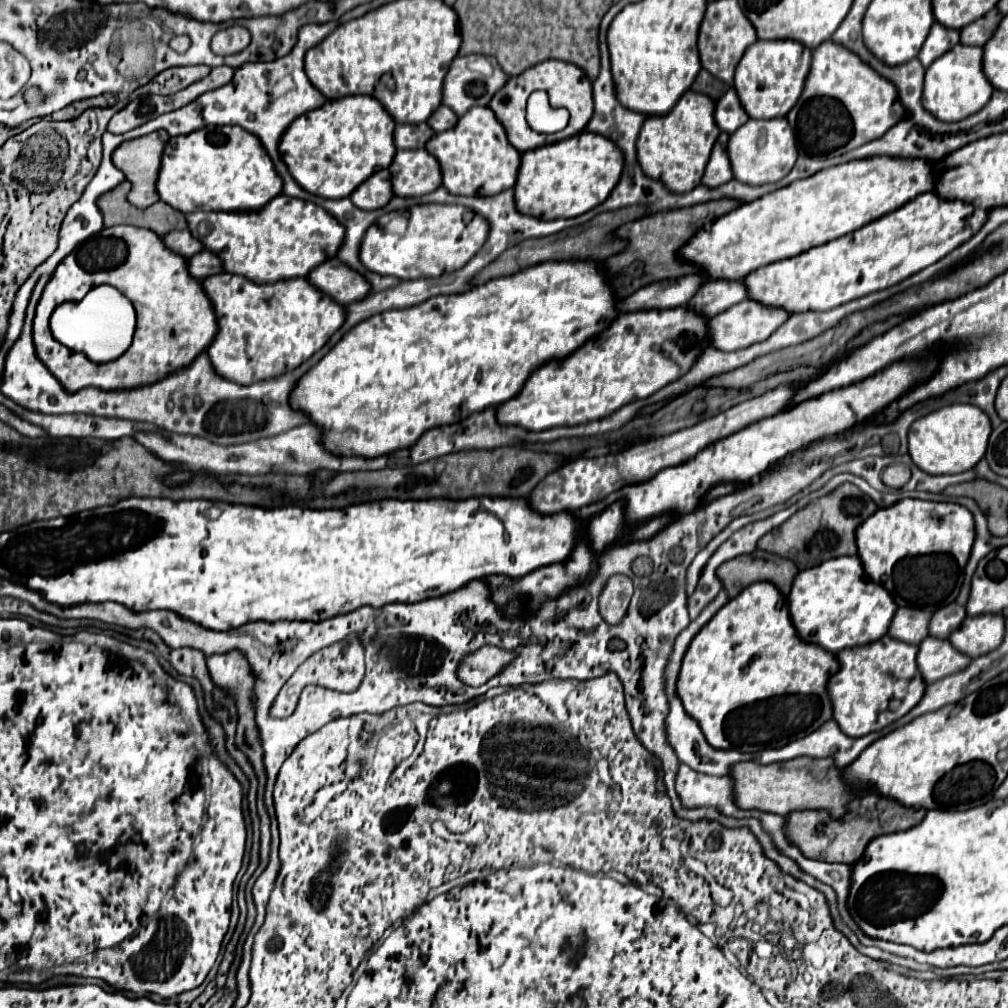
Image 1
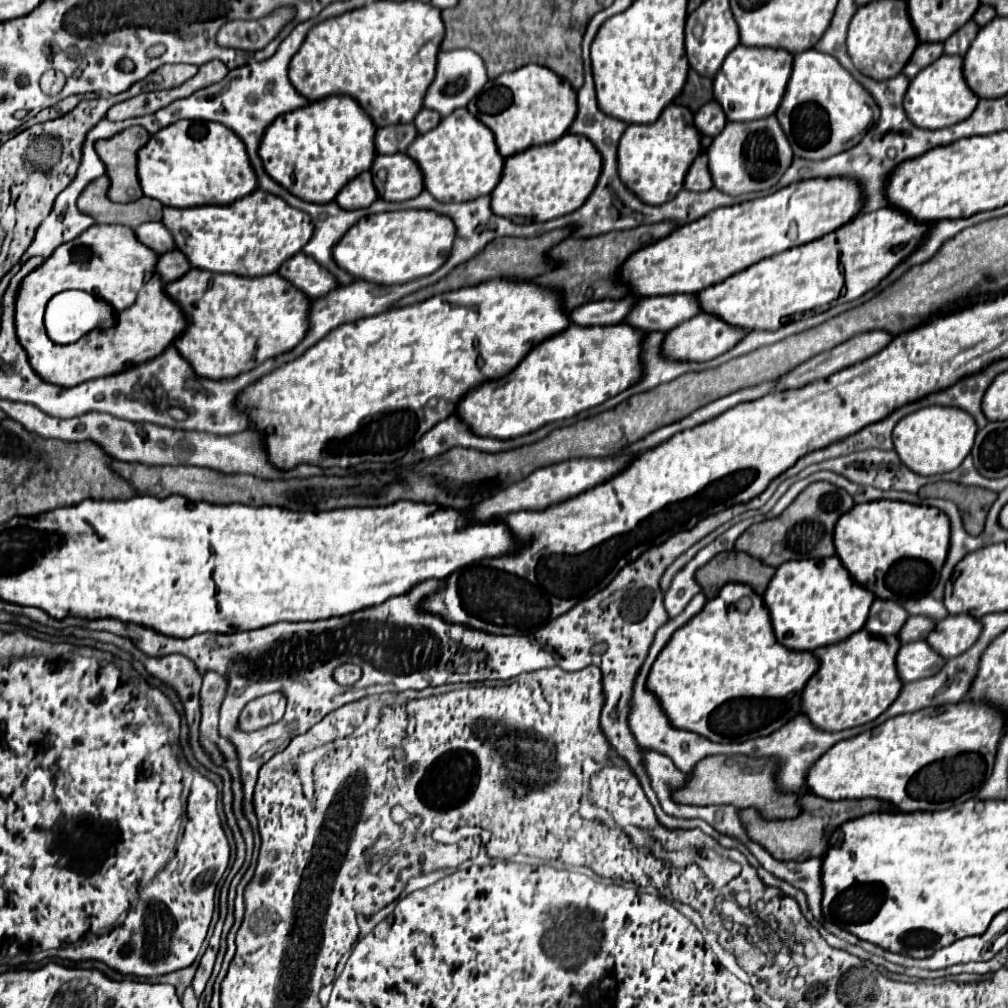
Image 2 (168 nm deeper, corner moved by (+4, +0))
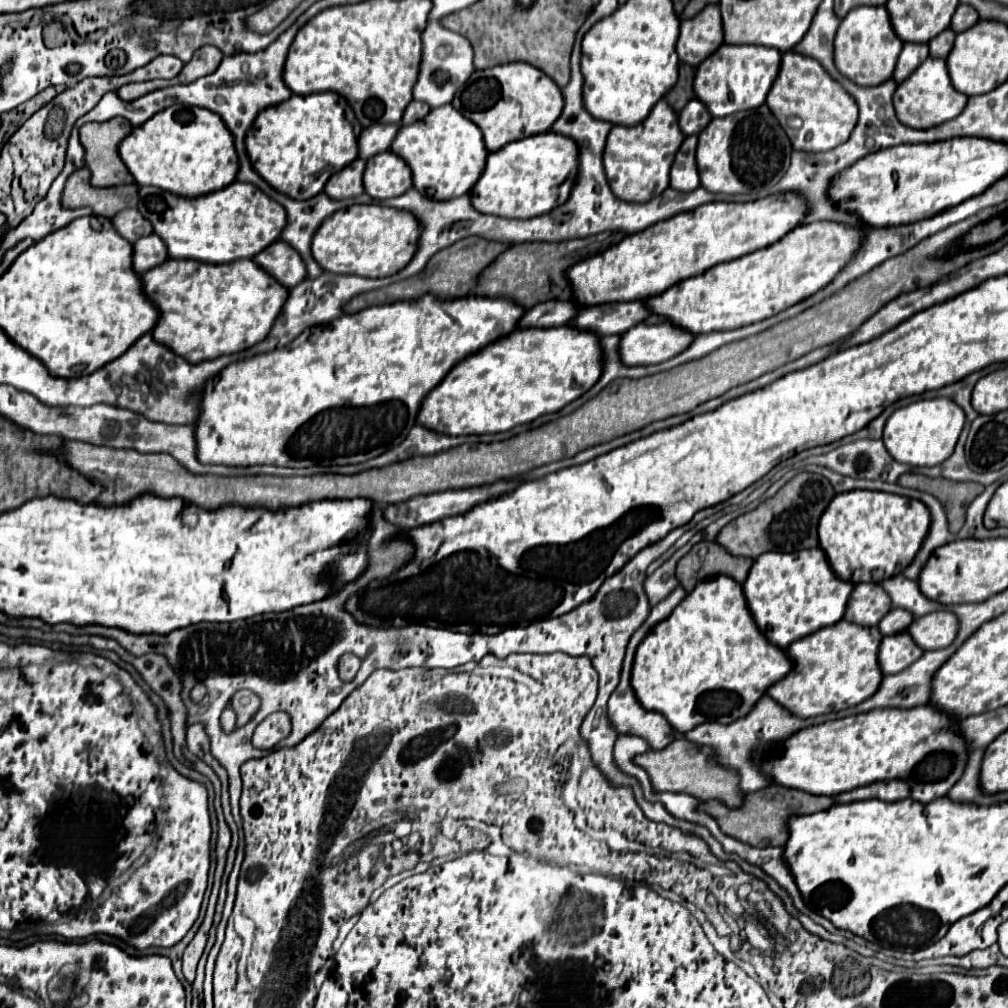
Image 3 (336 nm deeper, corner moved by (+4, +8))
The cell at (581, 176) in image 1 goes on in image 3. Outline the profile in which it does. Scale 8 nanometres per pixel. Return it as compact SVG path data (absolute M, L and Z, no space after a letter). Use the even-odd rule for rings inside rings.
M554 131L518 139L486 157L486 171L470 191L476 211L506 219L538 217L562 205L578 171L578 147L570 137Z

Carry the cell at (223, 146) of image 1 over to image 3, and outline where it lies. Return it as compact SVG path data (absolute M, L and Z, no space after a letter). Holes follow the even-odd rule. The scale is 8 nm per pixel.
M182 103L170 105L146 123L132 127L118 145L118 153L138 185L154 185L182 197L218 191L230 185L238 173L234 139L224 121L208 109Z

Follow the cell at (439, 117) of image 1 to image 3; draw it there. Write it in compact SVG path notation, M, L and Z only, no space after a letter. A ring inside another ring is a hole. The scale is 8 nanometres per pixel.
M412 101L412 103L406 107L406 111L404 111L404 119L402 119L402 123L404 123L404 125L414 123L414 121L418 121L418 119L426 117L426 115L428 115L428 111L430 111L430 107L428 107L426 103Z

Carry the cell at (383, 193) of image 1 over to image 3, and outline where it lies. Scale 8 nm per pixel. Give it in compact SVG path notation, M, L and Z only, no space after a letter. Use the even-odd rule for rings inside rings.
M356 159L354 163L348 163L342 167L338 173L334 173L328 183L324 185L324 193L332 199L346 199L346 197L356 197L364 193L362 185L362 173L364 173L366 161Z

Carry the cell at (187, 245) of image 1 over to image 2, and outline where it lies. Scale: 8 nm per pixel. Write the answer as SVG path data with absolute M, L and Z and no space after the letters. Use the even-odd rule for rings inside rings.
M154 221L152 223L144 223L144 225L136 227L134 233L144 245L154 249L158 255L164 255L164 253L176 249L170 231L166 231L166 227L162 223L154 223Z

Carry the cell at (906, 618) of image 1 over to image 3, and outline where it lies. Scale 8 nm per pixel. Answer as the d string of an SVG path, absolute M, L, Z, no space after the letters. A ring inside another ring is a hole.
M856 583L844 619L862 627L874 627L890 609L892 601L880 583Z

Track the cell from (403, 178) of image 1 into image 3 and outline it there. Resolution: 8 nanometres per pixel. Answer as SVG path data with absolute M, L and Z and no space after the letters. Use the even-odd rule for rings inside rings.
M392 151L378 153L368 159L364 169L364 191L372 199L390 199L406 193L412 187L412 173L404 159Z

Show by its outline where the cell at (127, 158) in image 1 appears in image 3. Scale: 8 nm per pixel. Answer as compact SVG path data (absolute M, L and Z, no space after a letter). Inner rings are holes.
M114 117L108 119L104 123L84 123L80 127L80 143L86 151L84 155L84 165L90 169L92 177L90 183L94 187L110 187L110 185L120 185L120 183L134 183L134 177L130 175L130 171L126 169L126 165L120 161L118 155L118 145L122 141L122 137L126 137L130 133L130 123Z

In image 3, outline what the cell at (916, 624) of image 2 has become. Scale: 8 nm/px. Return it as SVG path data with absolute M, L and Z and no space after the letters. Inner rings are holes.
M890 609L888 615L884 615L882 621L878 623L878 629L882 631L882 635L896 635L906 631L912 619L914 617L906 609Z

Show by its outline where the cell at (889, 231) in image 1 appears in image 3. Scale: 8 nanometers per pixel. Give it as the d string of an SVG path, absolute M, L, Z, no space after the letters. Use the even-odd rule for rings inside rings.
M832 221L798 225L794 233L790 231L776 245L714 265L702 275L672 285L666 293L648 297L646 307L692 335L738 329L762 321L828 285L846 265L848 257L862 245L864 233L864 225L852 229Z

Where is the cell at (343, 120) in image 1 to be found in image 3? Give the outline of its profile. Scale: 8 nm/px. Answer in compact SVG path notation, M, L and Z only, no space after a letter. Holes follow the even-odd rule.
M292 95L288 101L258 113L258 119L254 119L246 133L246 153L254 171L258 171L270 187L282 191L290 199L310 199L324 189L326 179L358 157L360 129L342 95Z

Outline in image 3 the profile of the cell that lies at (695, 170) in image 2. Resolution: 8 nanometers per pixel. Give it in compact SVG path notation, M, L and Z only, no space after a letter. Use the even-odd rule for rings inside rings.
M686 137L682 147L678 149L678 155L674 159L674 167L670 169L670 187L678 191L692 191L694 187L700 187L698 171L696 171L696 141L698 137Z

